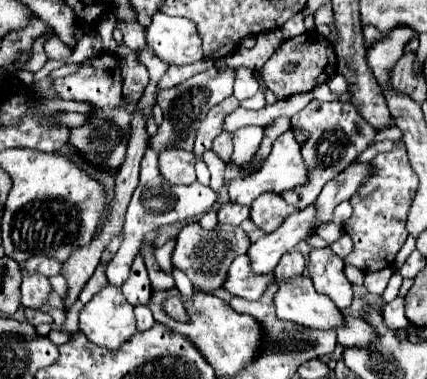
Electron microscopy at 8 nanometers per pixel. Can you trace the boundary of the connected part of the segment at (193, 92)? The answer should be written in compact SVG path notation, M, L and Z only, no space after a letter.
M209 68L183 84L171 88L171 90L161 90L157 94L157 104L163 110L163 124L159 126L159 132L151 138L151 146L155 146L155 152L163 152L165 148L193 148L195 142L195 130L199 128L199 122L207 116L207 112L225 100L227 96L233 94L233 82L235 82L235 68Z

